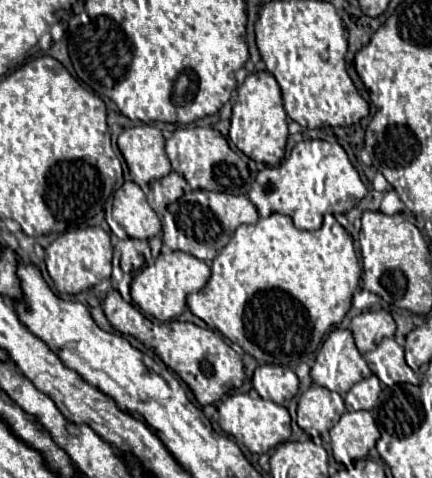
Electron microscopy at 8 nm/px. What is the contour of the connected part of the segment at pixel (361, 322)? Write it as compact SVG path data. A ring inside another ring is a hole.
M364 311L352 319L350 331L360 353L374 349L384 337L394 337L396 323L388 311Z

